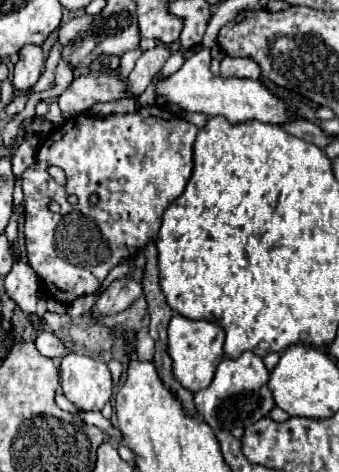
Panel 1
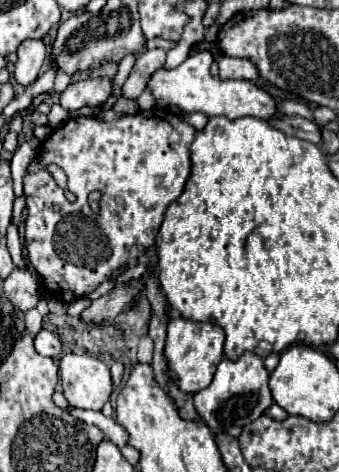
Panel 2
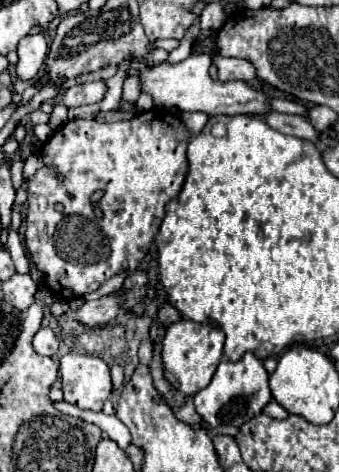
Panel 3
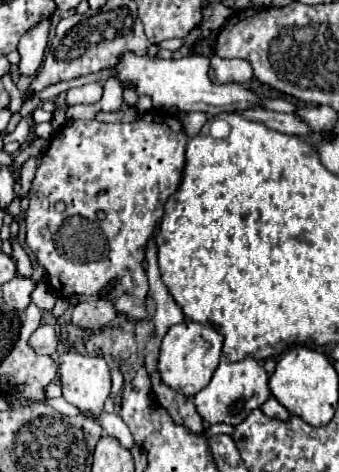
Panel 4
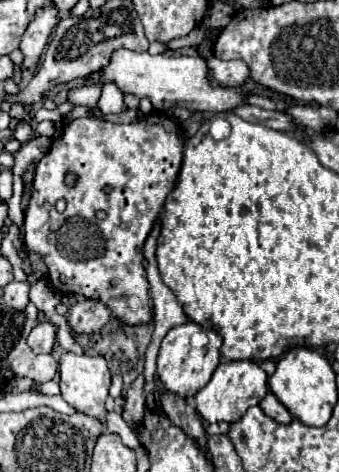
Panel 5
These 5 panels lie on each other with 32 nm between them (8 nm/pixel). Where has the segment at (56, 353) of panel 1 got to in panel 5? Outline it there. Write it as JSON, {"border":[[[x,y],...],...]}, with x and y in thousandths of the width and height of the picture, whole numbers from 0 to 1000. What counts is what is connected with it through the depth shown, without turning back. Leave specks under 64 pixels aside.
{"border":[[[147,682],[112,686],[83,712],[83,733],[106,750],[153,750],[159,729],[165,729],[165,691]]]}

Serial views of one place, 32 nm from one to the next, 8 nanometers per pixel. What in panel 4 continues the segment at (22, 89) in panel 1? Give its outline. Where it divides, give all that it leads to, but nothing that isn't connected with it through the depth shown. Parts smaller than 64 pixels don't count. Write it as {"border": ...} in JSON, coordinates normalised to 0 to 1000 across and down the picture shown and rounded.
{"border":[[[124,42],[118,51],[106,51],[88,68],[77,68],[53,93],[53,110],[59,110],[59,136],[53,136],[53,153],[59,161],[106,161],[136,102],[142,102],[142,68],[147,68],[147,47],[153,42]]]}

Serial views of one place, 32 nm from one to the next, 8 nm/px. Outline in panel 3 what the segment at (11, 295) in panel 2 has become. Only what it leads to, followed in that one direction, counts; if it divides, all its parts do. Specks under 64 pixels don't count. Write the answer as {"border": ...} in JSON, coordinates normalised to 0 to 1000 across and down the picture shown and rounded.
{"border":[[[35,581],[12,602],[6,602],[12,636],[35,644],[53,657],[83,657],[94,644],[106,644],[106,619],[112,602],[88,581]]]}

